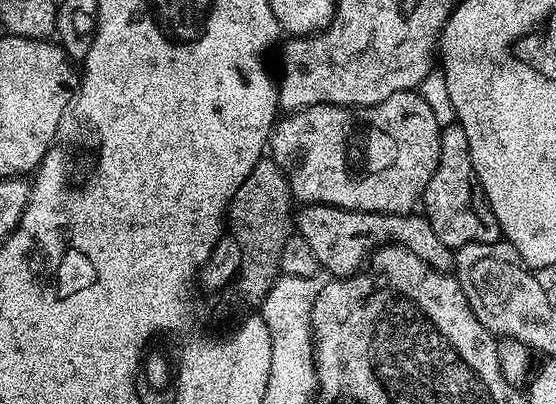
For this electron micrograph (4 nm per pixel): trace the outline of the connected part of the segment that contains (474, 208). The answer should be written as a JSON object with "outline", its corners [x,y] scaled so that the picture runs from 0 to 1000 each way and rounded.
{"outline":[[[822,302],[804,307],[791,327],[788,418],[781,418],[781,438],[773,438],[773,458],[766,458],[763,470],[759,530],[764,542],[773,547],[773,567],[781,567],[781,577],[788,577],[795,606],[804,611],[818,616],[847,601],[901,599],[903,584],[896,557],[896,537],[888,537],[874,478],[853,428],[853,399],[845,399],[845,349],[838,349],[838,319],[831,319]]]}

